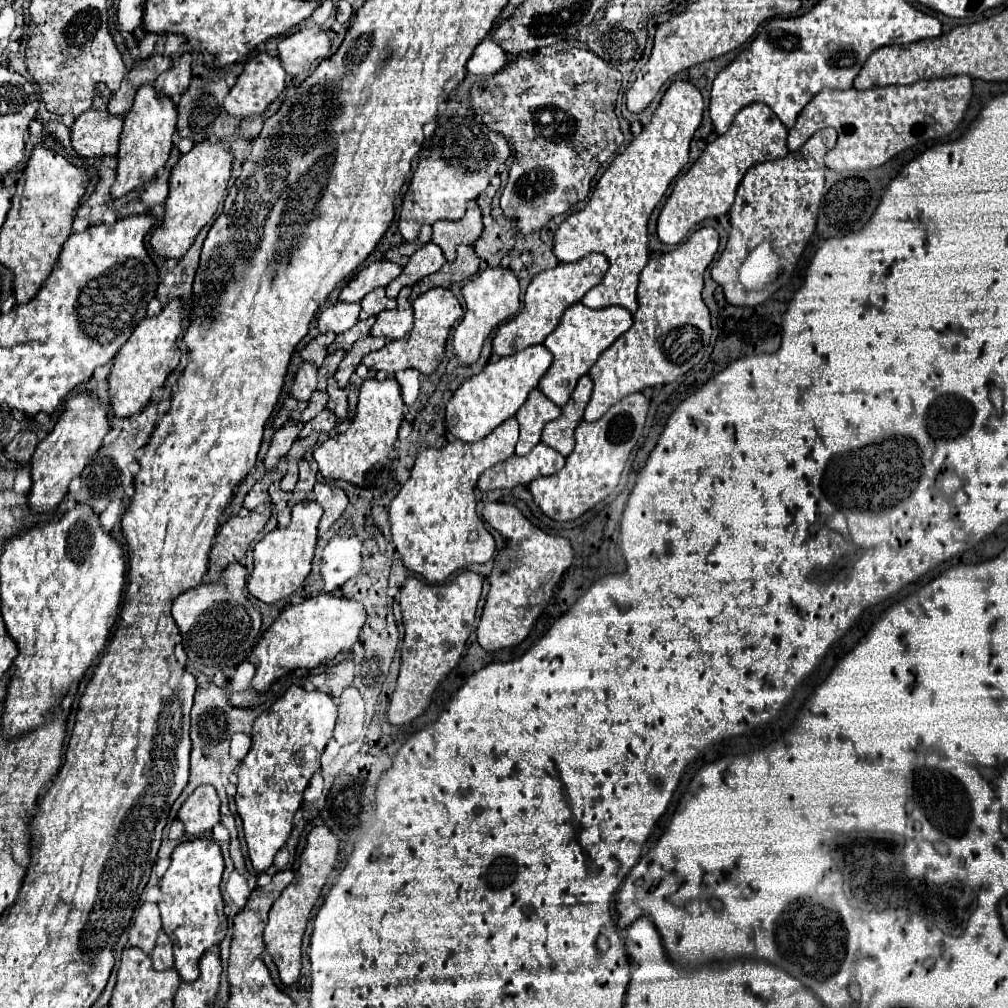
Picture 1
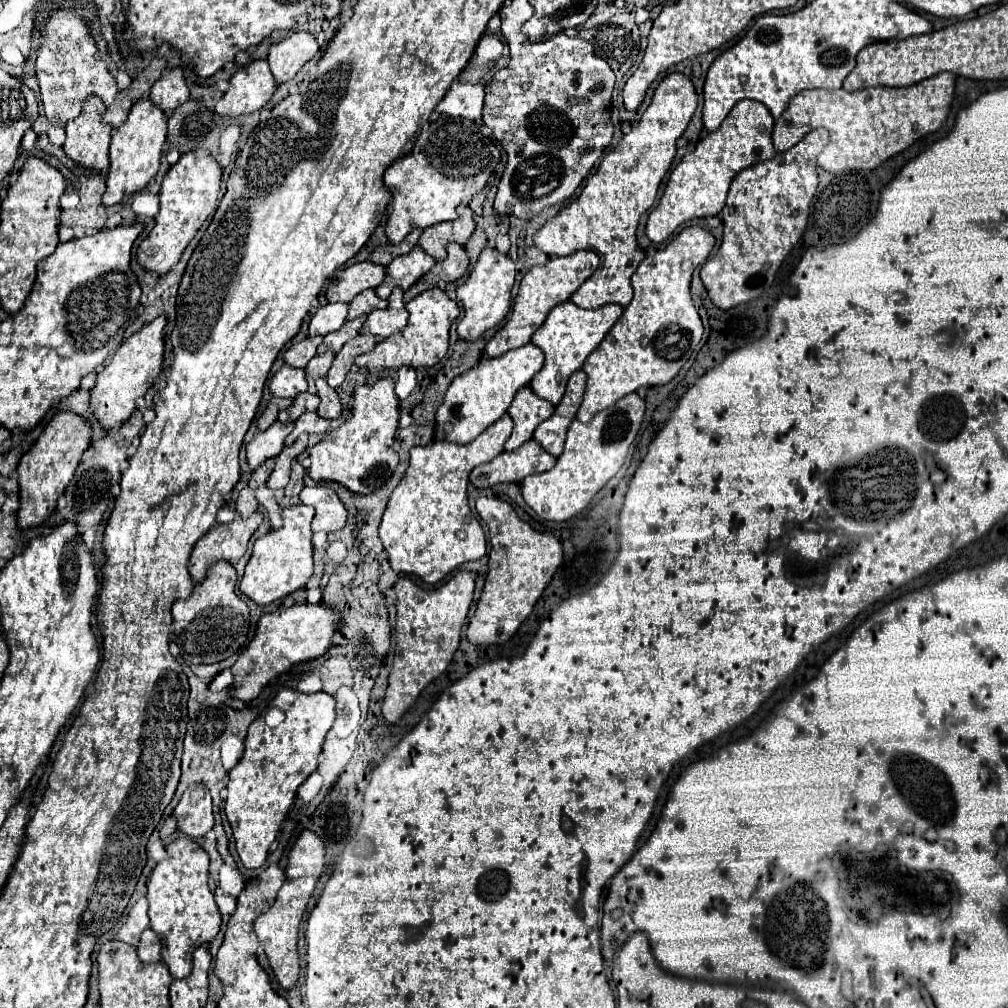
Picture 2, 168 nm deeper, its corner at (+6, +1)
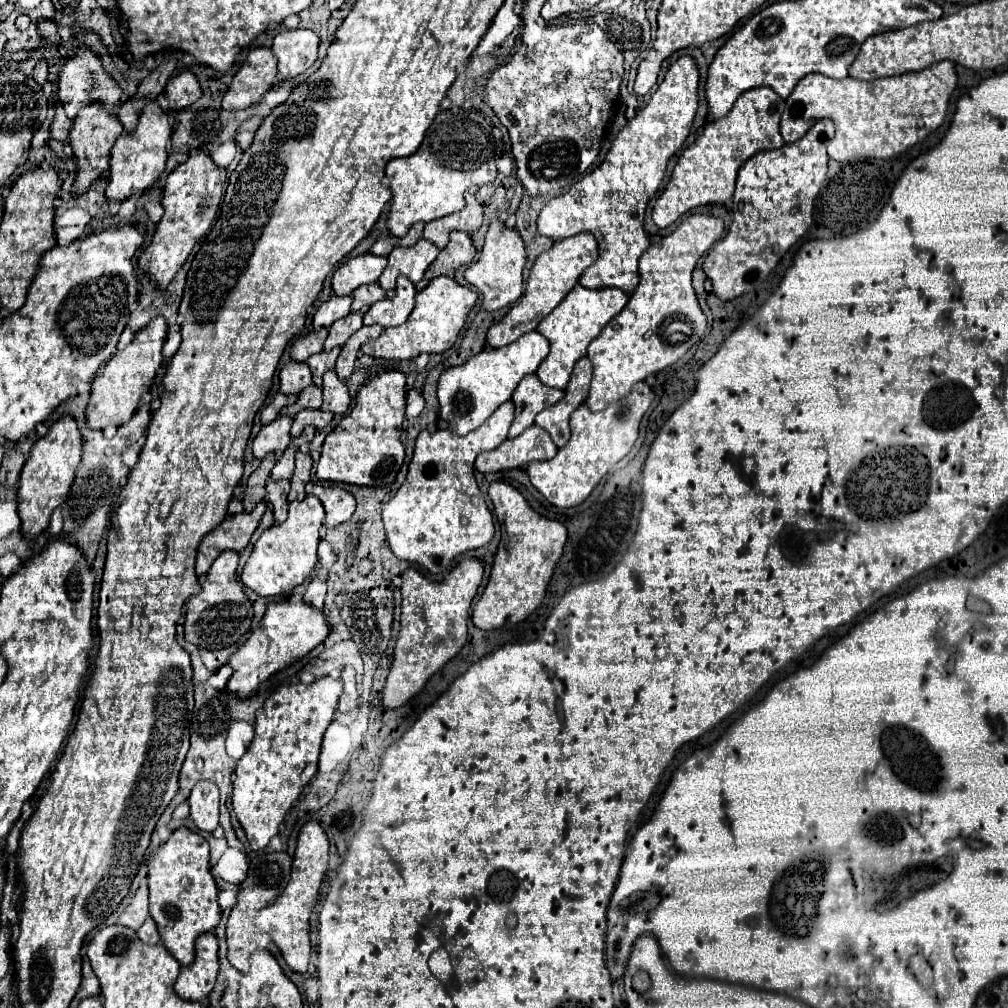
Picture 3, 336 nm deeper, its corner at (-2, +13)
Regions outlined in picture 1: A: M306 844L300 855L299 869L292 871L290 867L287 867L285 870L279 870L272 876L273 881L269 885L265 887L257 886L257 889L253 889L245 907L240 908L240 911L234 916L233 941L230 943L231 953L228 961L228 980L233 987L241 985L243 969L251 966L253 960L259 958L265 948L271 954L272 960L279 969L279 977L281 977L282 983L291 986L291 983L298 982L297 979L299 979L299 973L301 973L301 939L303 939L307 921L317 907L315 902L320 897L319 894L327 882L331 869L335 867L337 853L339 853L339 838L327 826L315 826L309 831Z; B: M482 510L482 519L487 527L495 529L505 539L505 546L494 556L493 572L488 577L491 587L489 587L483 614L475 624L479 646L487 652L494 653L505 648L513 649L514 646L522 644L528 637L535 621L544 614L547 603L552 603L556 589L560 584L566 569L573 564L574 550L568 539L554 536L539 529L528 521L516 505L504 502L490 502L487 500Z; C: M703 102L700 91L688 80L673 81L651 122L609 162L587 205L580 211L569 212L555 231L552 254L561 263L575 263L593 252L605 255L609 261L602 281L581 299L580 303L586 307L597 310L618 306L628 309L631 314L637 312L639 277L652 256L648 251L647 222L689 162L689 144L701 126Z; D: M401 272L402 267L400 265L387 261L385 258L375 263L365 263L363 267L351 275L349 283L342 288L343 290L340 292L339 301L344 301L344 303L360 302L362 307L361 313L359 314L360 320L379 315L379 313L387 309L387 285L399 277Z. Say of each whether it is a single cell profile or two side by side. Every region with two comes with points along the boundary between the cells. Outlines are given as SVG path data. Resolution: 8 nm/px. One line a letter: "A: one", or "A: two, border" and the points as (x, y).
A: two, border (294, 871), (292, 881), (280, 893), (268, 910), (263, 929), (263, 942), (266, 947)
B: one
C: one
D: two, border (385, 288), (383, 286), (375, 287), (359, 301)

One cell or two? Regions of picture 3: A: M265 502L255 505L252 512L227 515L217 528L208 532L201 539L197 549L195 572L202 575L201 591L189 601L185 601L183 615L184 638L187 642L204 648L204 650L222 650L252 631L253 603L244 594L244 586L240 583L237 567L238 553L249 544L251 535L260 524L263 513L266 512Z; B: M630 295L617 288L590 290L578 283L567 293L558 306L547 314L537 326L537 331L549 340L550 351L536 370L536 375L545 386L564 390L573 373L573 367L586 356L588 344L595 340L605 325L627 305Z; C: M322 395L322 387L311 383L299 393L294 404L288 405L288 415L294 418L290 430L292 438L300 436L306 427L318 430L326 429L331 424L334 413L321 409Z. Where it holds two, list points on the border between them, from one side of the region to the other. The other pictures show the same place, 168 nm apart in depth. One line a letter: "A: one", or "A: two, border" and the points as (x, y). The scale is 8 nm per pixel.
A: two, border (237, 553), (234, 550), (223, 551), (212, 562), (204, 575)
B: one
C: two, border (320, 409), (305, 407), (293, 417)

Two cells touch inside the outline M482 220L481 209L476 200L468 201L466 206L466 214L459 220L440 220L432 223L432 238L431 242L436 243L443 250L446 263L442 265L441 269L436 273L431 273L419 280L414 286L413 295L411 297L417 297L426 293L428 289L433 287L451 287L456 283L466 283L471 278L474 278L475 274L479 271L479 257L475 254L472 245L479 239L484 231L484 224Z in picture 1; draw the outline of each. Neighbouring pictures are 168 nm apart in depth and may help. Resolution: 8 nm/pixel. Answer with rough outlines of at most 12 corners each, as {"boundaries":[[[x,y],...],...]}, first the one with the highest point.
{"boundaries":[[[468,201],[459,220],[432,223],[431,242],[446,262],[457,246],[474,245],[484,231],[481,209]],[[461,244],[456,259],[414,286],[417,297],[433,287],[466,283],[479,271],[473,247]]]}

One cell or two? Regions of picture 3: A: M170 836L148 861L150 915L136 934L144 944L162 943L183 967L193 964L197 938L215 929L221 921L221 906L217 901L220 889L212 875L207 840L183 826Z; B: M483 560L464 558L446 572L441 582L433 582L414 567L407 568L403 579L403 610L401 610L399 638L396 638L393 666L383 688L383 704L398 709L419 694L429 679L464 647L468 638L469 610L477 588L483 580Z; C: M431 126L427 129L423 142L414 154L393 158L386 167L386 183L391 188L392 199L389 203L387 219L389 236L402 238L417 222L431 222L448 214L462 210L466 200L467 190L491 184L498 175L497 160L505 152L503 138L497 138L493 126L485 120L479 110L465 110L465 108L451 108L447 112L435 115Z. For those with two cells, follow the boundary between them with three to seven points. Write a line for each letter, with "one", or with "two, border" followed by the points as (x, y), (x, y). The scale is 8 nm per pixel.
A: two, border (151, 915), (156, 923), (156, 928), (162, 942)
B: one
C: one

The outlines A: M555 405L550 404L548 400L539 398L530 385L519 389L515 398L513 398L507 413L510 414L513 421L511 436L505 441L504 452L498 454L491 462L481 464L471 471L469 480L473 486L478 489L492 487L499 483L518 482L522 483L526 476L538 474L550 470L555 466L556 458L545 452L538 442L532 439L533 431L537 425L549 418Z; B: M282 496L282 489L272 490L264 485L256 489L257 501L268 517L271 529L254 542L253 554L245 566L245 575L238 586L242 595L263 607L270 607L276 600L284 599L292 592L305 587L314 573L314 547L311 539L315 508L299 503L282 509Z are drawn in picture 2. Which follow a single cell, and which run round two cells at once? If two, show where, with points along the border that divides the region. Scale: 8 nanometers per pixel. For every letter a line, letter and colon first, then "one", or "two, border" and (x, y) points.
A: two, border (532, 439), (528, 439), (515, 449), (504, 451)
B: two, border (282, 509), (280, 511), (282, 526), (271, 529)

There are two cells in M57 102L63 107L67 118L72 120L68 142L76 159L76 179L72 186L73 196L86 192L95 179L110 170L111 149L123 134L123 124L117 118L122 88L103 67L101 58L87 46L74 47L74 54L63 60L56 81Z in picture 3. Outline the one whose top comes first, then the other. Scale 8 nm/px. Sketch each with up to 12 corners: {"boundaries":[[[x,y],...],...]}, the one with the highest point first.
{"boundaries":[[[87,46],[58,70],[70,120],[89,104],[119,105],[122,88]],[[93,103],[72,120],[73,196],[110,170],[123,134],[119,105]]]}

